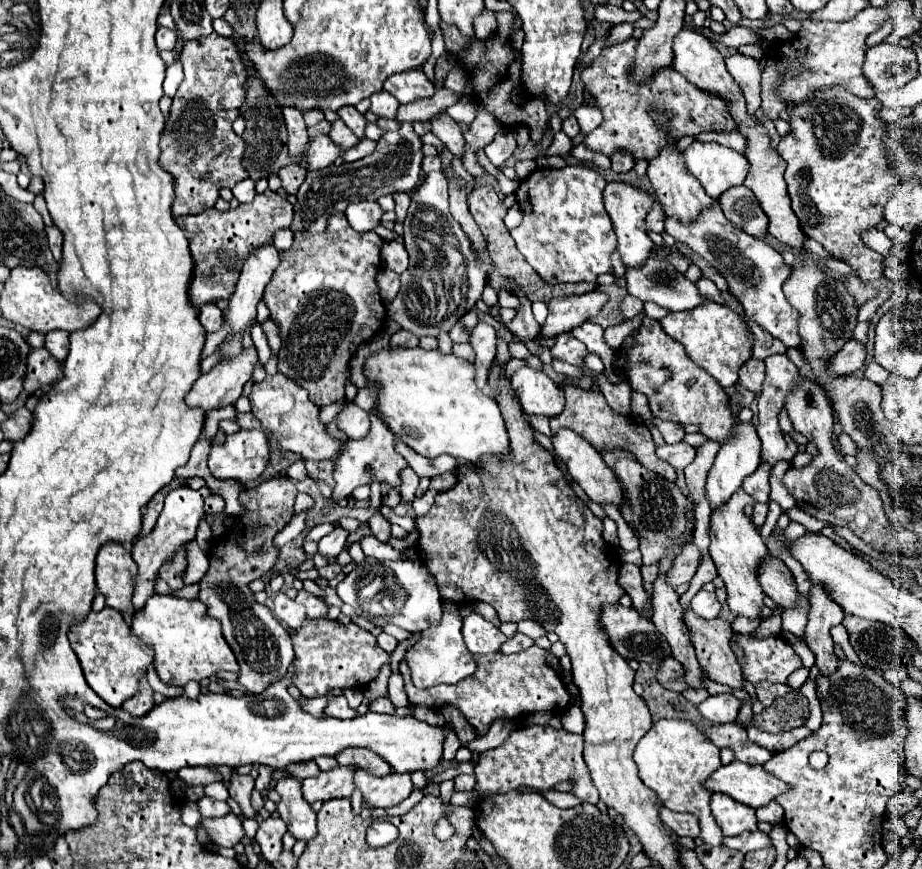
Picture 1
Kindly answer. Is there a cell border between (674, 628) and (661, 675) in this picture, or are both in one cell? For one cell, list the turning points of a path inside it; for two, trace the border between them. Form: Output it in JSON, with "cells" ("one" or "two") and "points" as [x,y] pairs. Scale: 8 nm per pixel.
{"cells":"two","points":[[671,655],[675,658],[675,661],[679,662],[679,665],[683,666],[683,681],[687,684],[687,688]]}

